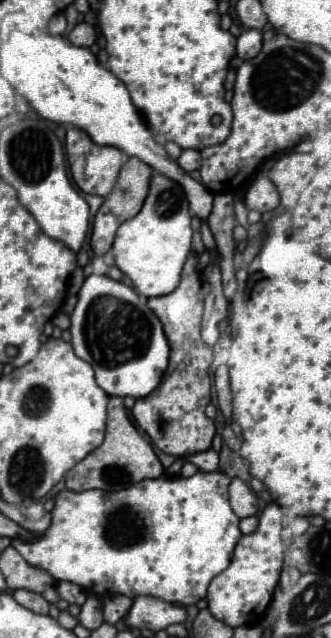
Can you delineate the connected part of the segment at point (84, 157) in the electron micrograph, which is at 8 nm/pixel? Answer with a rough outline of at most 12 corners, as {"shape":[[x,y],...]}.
{"shape":[[66,131],[74,184],[106,197],[122,167],[120,149]]}

